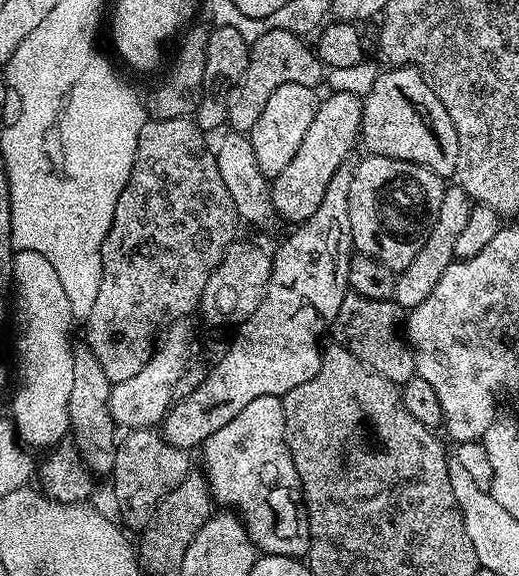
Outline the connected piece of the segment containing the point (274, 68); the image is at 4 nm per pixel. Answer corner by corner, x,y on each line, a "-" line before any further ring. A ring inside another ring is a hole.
273,29
252,42
246,73
231,89
228,98
226,125
233,132
249,134
256,119
260,119
260,111
264,111
264,103
268,103
268,95
272,95
276,87
284,83
300,83
309,89
318,87
322,81
322,73
324,74
322,60
311,46
309,49
302,41
305,40
292,31

